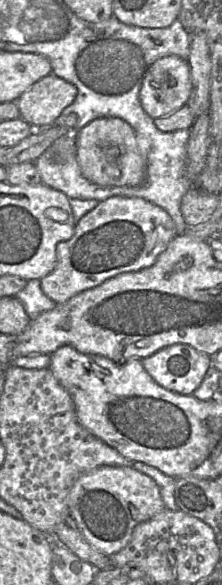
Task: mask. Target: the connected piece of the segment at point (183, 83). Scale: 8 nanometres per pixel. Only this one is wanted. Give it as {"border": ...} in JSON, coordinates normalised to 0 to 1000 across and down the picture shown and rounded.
{"border":[[[761,94],[671,115],[626,168],[649,190],[703,203],[824,183],[847,174],[860,156],[847,104],[797,94]]]}

